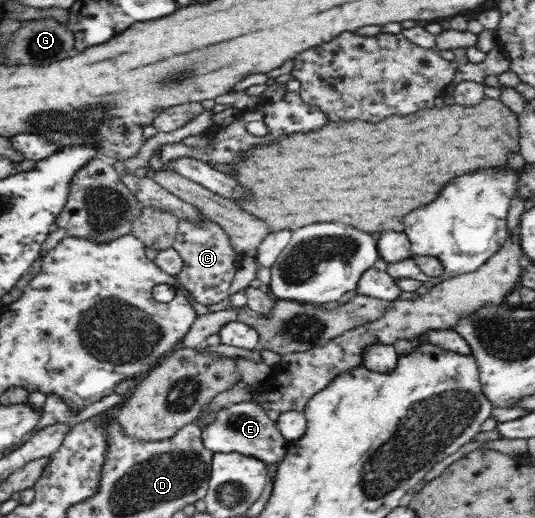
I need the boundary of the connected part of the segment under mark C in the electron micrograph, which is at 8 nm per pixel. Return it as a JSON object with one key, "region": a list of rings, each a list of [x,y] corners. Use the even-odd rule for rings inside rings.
{"region":[[[180,218],[178,234],[173,248],[184,260],[184,269],[176,276],[176,281],[185,290],[190,300],[209,307],[229,299],[230,287],[244,256],[236,253],[228,235],[215,222],[195,226],[193,222]]]}

